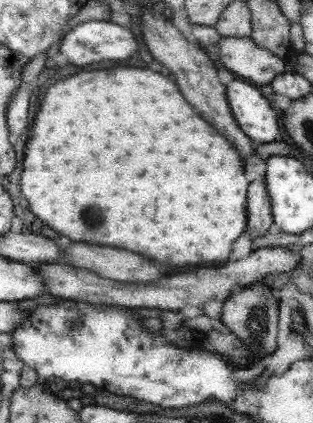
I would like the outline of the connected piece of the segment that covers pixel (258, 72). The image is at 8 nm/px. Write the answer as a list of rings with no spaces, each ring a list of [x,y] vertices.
[[[221,37],[214,47],[222,66],[229,72],[235,73],[240,79],[249,80],[249,83],[259,85],[271,84],[272,80],[288,70],[286,59],[278,57],[261,48],[249,37]]]

